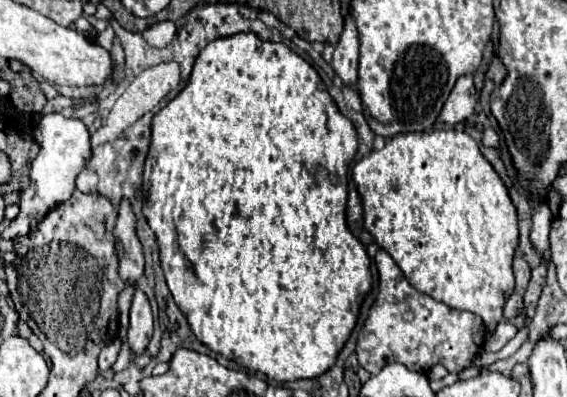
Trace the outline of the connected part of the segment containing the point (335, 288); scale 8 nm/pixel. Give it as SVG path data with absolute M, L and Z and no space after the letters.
M239 33L239 37L223 37L223 41L211 41L195 61L191 81L187 87L171 99L153 117L151 147L145 161L143 173L143 215L157 235L161 267L169 285L169 291L187 315L191 331L211 351L225 359L239 361L247 369L261 371L273 381L297 381L311 379L327 373L341 349L345 347L363 299L371 293L371 261L363 243L347 229L345 207L347 207L347 169L357 153L357 131L353 123L341 115L333 97L321 85L317 71L293 53L287 45L275 41L261 41L255 33Z

